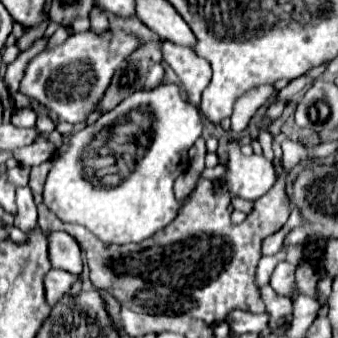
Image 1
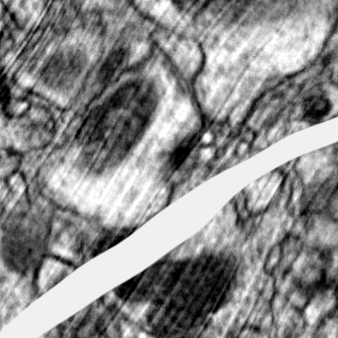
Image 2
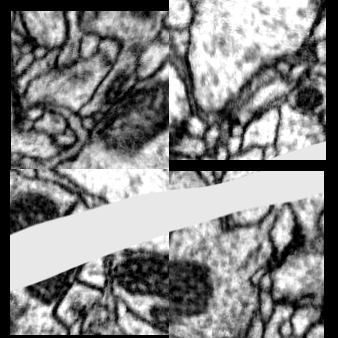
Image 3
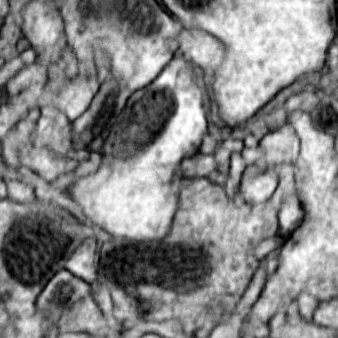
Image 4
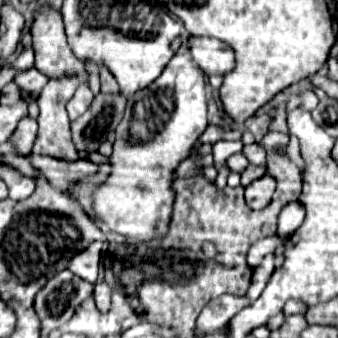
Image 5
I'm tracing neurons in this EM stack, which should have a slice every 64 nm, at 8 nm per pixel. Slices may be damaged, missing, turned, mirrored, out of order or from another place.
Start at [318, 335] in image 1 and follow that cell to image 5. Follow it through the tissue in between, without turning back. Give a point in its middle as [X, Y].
[337, 312]

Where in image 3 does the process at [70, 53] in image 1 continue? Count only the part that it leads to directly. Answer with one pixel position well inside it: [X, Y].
[74, 85]

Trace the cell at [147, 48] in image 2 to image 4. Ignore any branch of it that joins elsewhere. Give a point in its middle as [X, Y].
[110, 9]

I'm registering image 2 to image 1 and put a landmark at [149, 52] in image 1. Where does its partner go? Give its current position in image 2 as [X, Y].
[135, 31]

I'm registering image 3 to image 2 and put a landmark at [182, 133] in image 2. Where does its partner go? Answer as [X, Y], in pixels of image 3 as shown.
[170, 117]

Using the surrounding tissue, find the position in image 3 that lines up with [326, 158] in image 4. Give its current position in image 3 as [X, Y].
[309, 137]

